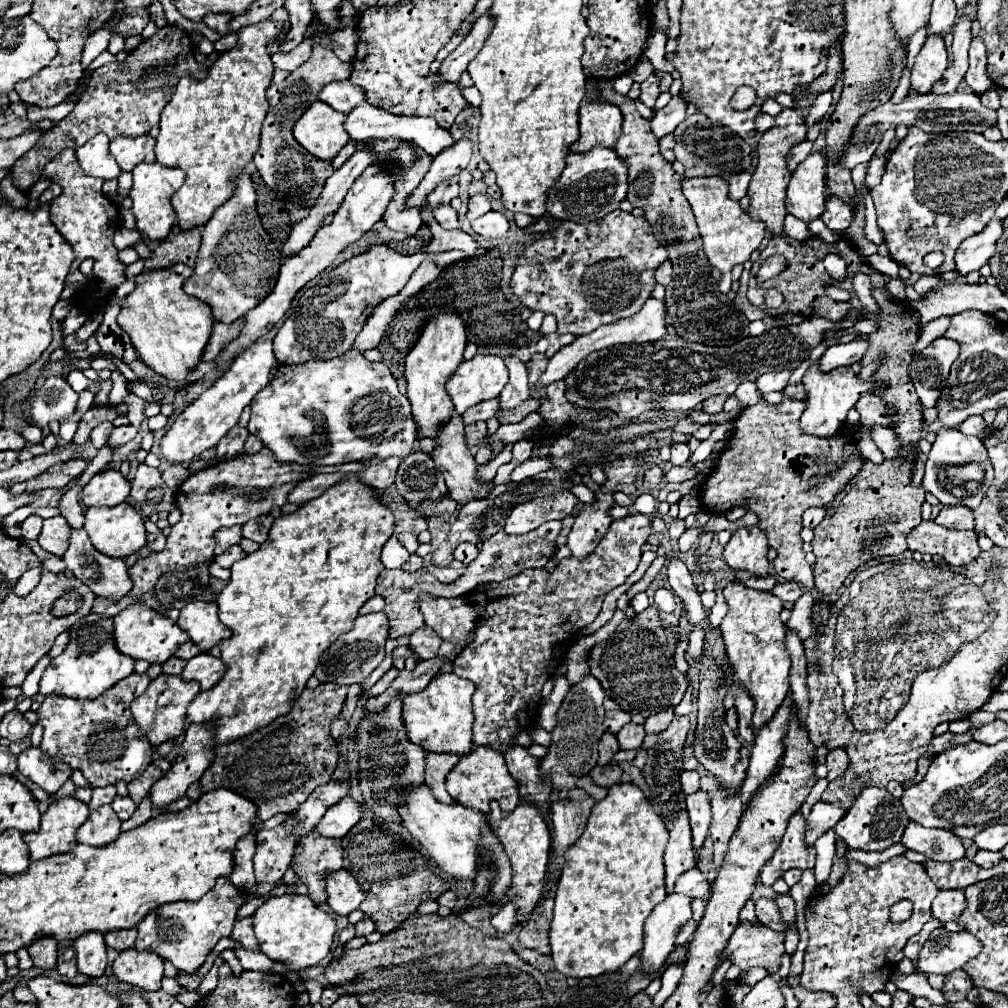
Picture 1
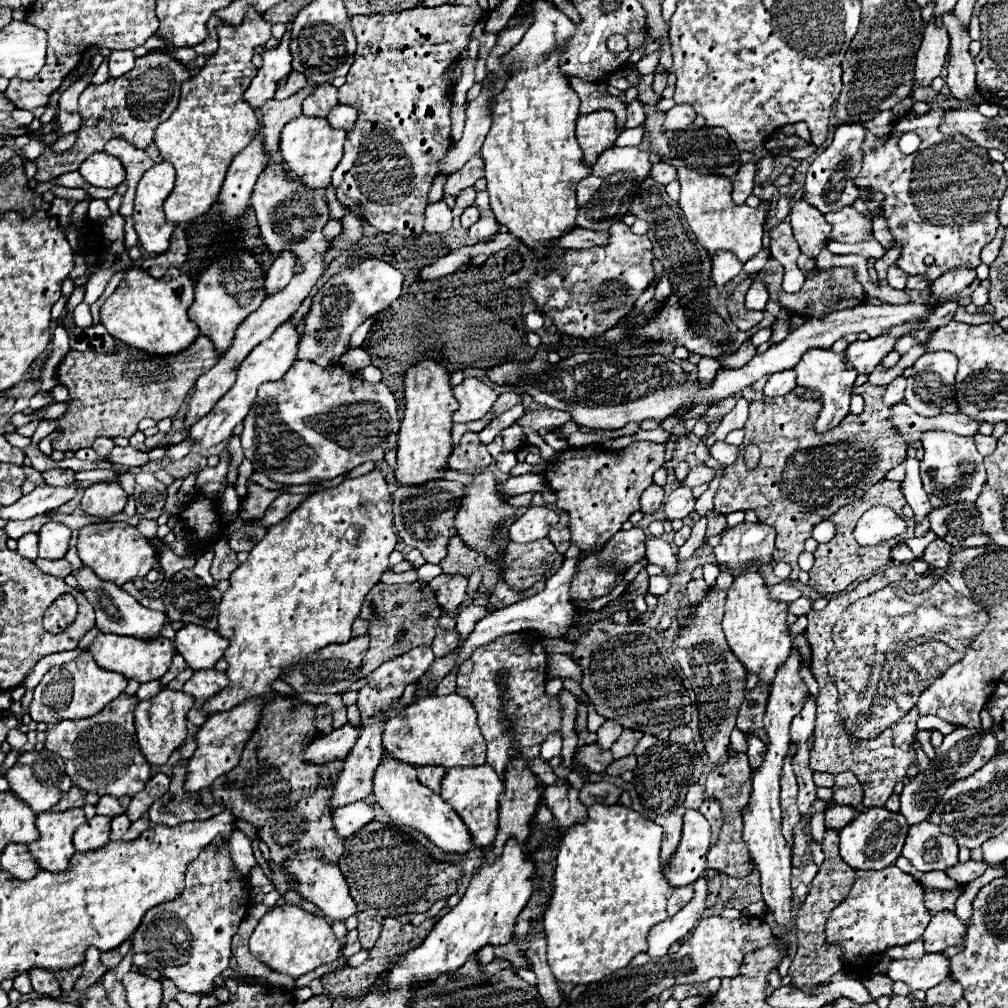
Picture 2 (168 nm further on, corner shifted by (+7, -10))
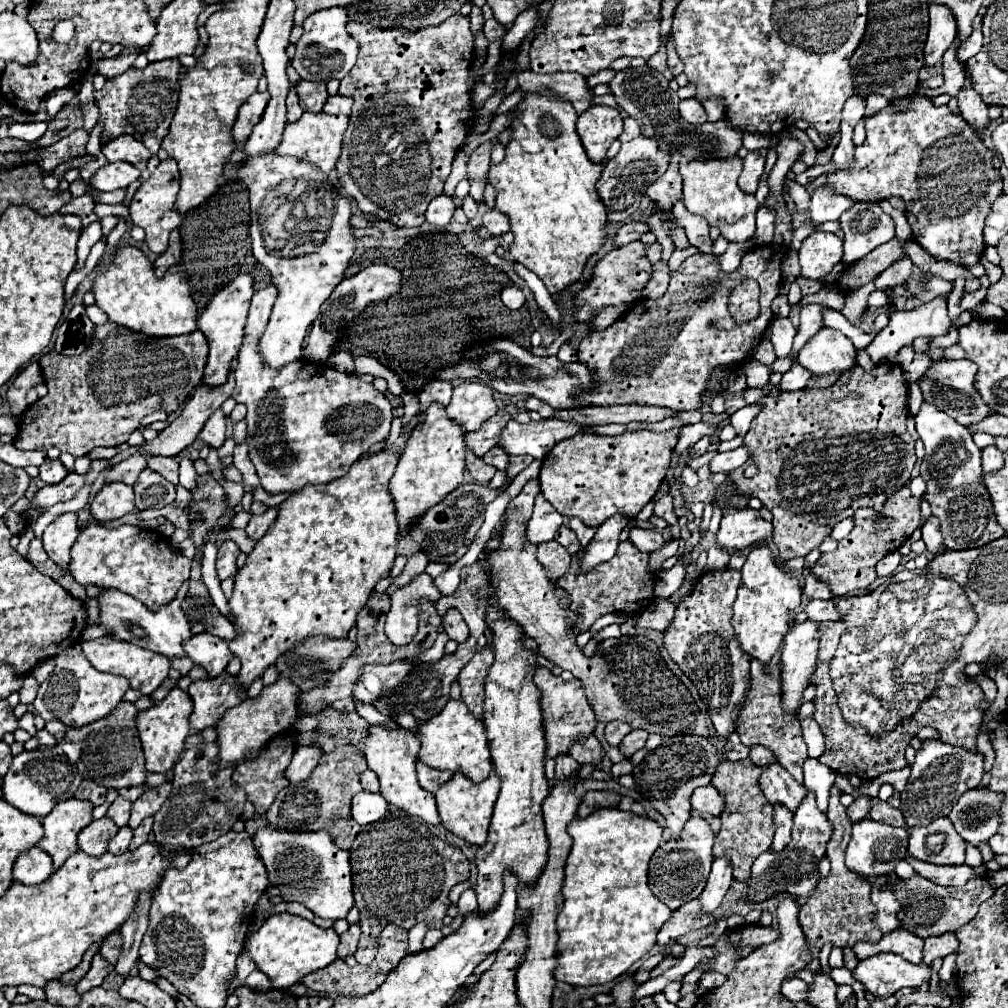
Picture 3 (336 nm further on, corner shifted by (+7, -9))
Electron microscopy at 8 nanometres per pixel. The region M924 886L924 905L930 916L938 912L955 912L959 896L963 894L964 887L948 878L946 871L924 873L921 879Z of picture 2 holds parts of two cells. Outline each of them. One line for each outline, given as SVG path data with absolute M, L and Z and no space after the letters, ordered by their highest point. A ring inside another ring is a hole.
M934 871L924 873L921 885L926 888L936 888L937 890L958 890L961 885L948 878L946 871Z
M924 887L923 901L926 912L929 912L930 916L943 911L955 912L957 900L963 894L963 890L964 887L958 890L937 890Z

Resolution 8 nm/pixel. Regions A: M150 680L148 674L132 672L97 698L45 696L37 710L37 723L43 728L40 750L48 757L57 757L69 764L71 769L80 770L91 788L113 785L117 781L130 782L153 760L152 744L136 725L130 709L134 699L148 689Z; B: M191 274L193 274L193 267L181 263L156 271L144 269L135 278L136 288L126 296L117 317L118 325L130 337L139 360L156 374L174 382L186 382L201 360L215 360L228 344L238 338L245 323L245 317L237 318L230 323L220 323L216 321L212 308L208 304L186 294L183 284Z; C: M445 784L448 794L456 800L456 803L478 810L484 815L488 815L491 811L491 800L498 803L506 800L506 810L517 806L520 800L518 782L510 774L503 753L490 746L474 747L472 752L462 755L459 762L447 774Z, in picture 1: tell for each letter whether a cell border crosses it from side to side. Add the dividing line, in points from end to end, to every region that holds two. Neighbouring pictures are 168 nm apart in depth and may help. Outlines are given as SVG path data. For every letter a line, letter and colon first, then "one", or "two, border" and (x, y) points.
A: one
B: two, border (215, 320), (201, 354), (202, 359)
C: one

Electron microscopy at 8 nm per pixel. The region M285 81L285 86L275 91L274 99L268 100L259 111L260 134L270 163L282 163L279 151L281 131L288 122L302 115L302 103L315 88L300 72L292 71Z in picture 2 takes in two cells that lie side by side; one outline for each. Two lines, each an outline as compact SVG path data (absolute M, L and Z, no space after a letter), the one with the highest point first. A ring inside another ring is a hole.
M295 71L289 73L285 81L285 86L275 91L274 100L285 100L290 98L290 96L297 95L297 92L302 90L306 83L308 83L305 75Z
M306 85L285 100L268 100L259 111L261 118L260 134L263 136L265 149L270 157L270 163L282 163L280 159L280 134L283 127L294 118L302 115L302 103L305 97L315 88L315 85Z

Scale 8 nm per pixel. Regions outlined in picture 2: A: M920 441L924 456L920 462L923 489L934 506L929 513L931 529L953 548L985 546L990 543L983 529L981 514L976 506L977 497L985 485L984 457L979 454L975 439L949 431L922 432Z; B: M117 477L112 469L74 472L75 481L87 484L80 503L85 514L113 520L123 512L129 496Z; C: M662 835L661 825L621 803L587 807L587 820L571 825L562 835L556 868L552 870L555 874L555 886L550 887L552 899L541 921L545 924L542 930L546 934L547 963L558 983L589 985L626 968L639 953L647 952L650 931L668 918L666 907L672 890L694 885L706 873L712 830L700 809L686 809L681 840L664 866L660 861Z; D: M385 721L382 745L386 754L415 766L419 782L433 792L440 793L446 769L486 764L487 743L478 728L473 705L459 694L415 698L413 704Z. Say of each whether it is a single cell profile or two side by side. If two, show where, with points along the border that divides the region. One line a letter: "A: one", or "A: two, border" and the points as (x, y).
A: two, border (975, 503), (973, 501), (957, 501), (934, 507)
B: two, border (116, 480), (101, 480), (87, 484)
C: two, border (663, 866), (661, 868), (661, 875), (671, 890)
D: two, border (416, 767), (418, 765), (437, 765), (446, 768)

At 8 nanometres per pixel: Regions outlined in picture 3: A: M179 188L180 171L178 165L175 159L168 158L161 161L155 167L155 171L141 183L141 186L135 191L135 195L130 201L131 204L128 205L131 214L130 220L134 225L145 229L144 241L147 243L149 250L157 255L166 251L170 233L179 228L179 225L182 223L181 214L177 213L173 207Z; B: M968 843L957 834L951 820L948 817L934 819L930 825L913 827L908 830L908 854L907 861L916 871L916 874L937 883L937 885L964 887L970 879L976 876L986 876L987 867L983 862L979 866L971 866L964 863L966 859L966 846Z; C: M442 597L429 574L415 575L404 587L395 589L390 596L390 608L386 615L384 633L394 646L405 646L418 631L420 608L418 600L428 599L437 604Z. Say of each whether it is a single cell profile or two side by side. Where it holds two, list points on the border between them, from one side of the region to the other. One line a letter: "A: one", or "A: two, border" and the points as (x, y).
A: one
B: two, border (907, 854), (919, 860), (935, 864), (963, 863)
C: one

